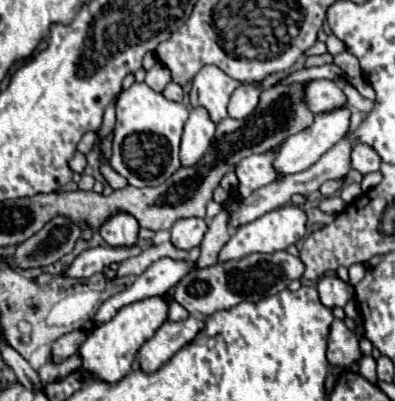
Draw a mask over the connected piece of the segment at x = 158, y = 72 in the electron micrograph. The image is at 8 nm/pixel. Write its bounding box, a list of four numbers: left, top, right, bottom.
[144,62,172,92]

